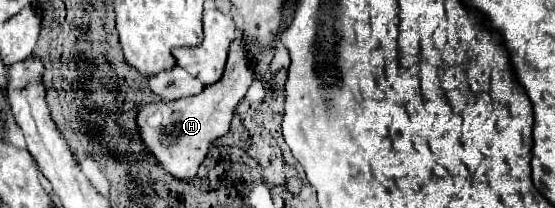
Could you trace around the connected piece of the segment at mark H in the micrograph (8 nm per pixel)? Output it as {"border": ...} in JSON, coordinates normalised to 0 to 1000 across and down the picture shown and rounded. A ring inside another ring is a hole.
{"border":[[[427,163],[413,231],[405,356],[391,404],[373,413],[359,462],[323,471],[312,490],[279,490],[250,519],[247,606],[254,625],[258,692],[305,837],[330,865],[348,856],[380,683],[413,635],[423,510],[441,471],[456,375],[459,375],[459,327],[456,327],[452,250],[445,231],[438,163]]]}

